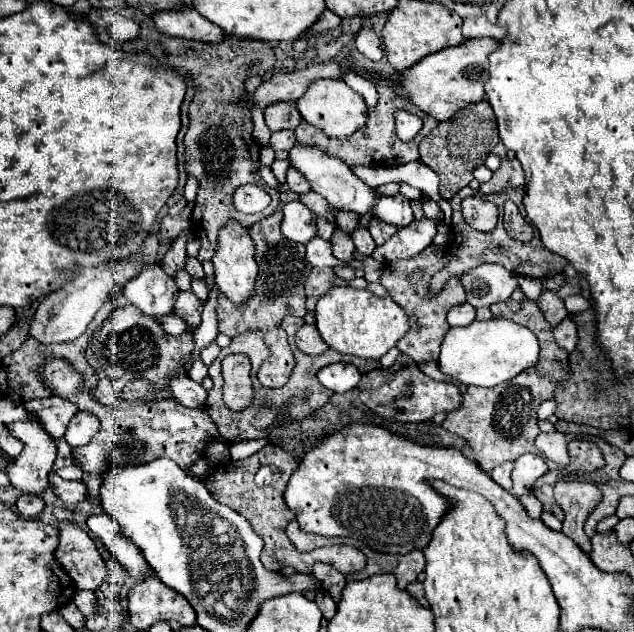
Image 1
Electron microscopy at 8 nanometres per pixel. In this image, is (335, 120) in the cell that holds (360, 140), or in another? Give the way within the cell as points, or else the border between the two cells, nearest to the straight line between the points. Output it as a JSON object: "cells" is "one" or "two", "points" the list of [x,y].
{"cells":"two","points":[[303,119],[308,124],[317,126],[324,134],[332,138],[347,138],[366,124],[369,108]]}

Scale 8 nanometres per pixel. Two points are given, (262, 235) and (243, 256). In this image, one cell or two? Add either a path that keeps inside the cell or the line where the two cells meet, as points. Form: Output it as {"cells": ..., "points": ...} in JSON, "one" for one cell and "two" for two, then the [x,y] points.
{"cells":"two","points":[[219,292],[223,292],[229,298],[229,301],[241,304],[249,300],[254,291],[259,266],[255,259],[255,244],[250,236],[249,227]]}

